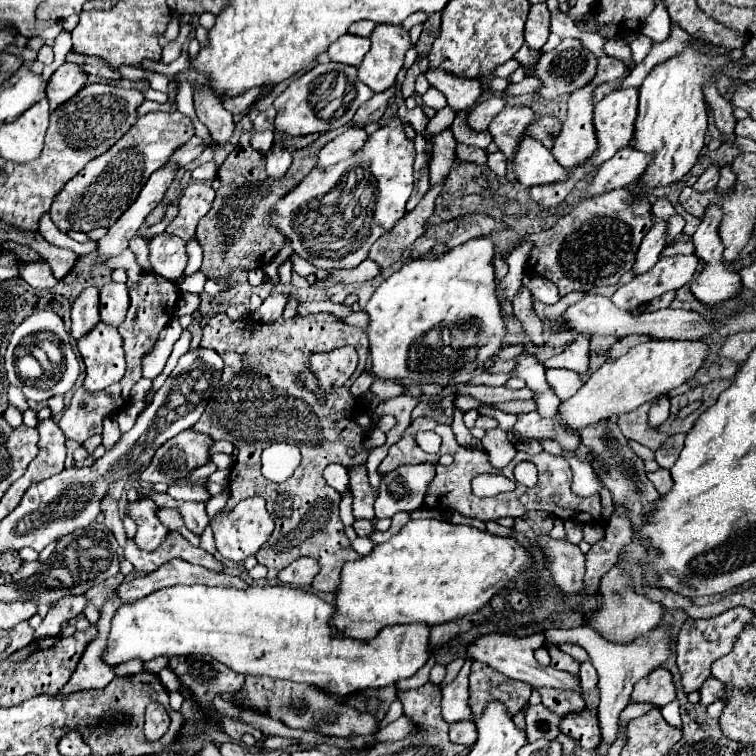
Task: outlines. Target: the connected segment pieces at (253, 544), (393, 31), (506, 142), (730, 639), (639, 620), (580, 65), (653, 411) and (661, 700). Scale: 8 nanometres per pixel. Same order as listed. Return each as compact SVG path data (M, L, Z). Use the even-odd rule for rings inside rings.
M252 496L246 498L242 502L238 502L232 510L228 512L218 512L212 522L210 528L214 532L214 540L216 540L216 548L218 552L234 562L244 562L248 556L256 554L260 550L260 546L270 538L272 530L274 530L274 522L266 510L266 502L262 500L262 496Z
M380 24L374 28L372 48L358 66L358 78L372 90L388 90L400 68L404 66L404 54L410 48L410 36L402 26Z
M516 106L516 108L504 108L492 118L488 132L492 134L496 146L506 154L506 158L514 154L514 148L518 146L522 132L526 132L526 128L530 126L532 116L534 112L530 108Z
M732 608L730 612L724 612L724 614L708 618L708 620L692 620L690 618L682 626L680 636L678 636L678 646L676 646L676 652L678 652L676 664L678 664L678 670L682 674L682 690L686 694L700 692L704 680L710 678L712 662L716 658L726 656L732 650L734 640L738 636L738 630L742 630L746 622L748 622L748 612L744 608Z
M614 566L600 582L600 594L602 594L602 610L594 612L594 614L588 614L586 616L586 624L590 628L594 628L596 632L600 632L602 636L606 636L608 640L614 640L614 642L632 642L634 638L638 636L644 636L648 630L652 630L660 618L662 618L662 612L664 608L660 604L654 604L650 600L646 600L646 596L640 596L632 590L630 586L630 580L628 576L624 576L620 572L618 566Z
M564 38L554 50L550 52L542 52L536 66L526 66L526 76L534 76L542 82L542 88L538 90L538 94L544 98L544 100L554 100L558 96L564 96L564 94L570 94L578 88L584 88L586 84L592 82L594 74L596 74L596 66L598 66L598 58L586 50L582 46L580 40L574 40L574 38Z
M668 396L660 397L650 408L648 412L648 424L658 426L668 418L668 410L670 410L670 398Z
M656 668L648 676L638 680L630 696L630 704L646 702L658 708L662 708L672 700L676 700L676 688L672 684L672 674L664 668Z

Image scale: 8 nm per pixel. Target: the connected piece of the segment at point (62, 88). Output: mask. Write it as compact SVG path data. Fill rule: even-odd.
M62 64L50 78L46 86L46 98L50 102L50 110L58 108L72 96L76 96L84 84L86 84L86 74L76 66L76 64Z

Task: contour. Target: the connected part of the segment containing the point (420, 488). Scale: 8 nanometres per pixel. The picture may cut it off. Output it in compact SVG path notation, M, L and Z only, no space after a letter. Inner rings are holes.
M416 464L416 466L402 466L394 470L386 480L380 482L380 494L376 498L374 510L376 518L392 518L396 512L412 512L422 506L424 492L434 478L434 466L430 464ZM392 480L400 480L394 488Z

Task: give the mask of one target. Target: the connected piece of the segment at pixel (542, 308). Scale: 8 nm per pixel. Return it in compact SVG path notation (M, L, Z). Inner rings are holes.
M581 291L570 292L554 305L546 305L539 300L533 299L533 309L542 321L556 321L561 318L562 312L564 312L568 306L575 304L578 300L584 298L584 296L586 296L586 293Z

